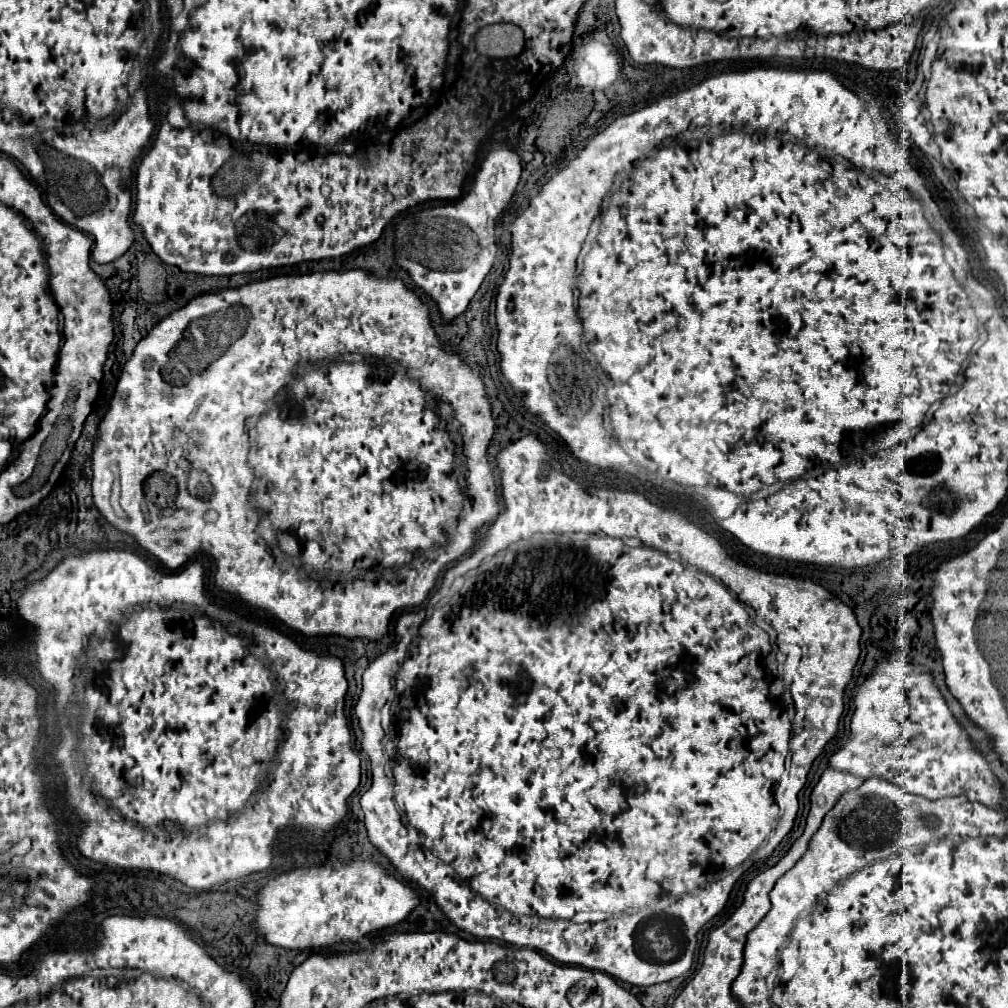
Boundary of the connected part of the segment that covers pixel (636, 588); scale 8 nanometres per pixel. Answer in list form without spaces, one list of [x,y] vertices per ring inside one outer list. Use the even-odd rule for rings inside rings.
[[[524,436],[524,438],[520,438],[520,440],[516,440],[516,442],[512,442],[512,444],[508,444],[508,446],[506,446],[506,448],[502,448],[502,450],[500,450],[500,452],[498,452],[498,454],[496,454],[496,466],[498,466],[498,470],[500,470],[500,484],[502,484],[502,500],[504,500],[504,512],[500,512],[500,516],[498,516],[498,518],[496,518],[496,522],[492,522],[492,524],[490,524],[490,526],[488,526],[488,530],[486,530],[486,534],[484,534],[484,536],[482,536],[482,538],[480,538],[480,542],[478,542],[478,546],[476,546],[476,548],[474,548],[474,552],[472,552],[472,554],[470,554],[470,556],[468,556],[468,558],[464,558],[464,560],[462,560],[462,562],[458,562],[458,564],[456,564],[456,566],[452,566],[452,568],[450,568],[450,570],[446,570],[446,574],[444,574],[444,580],[442,580],[442,586],[450,586],[450,584],[452,584],[452,582],[454,582],[454,578],[456,578],[456,576],[464,576],[464,574],[466,574],[466,572],[470,572],[470,570],[474,570],[474,568],[476,568],[476,566],[478,566],[478,564],[480,564],[480,562],[482,562],[482,560],[484,560],[484,558],[486,558],[486,556],[490,556],[490,558],[486,558],[486,560],[484,560],[484,562],[482,562],[482,564],[480,564],[480,566],[478,566],[478,568],[476,568],[476,576],[468,576],[468,578],[466,578],[466,582],[464,582],[464,586],[462,586],[462,588],[460,588],[460,590],[458,590],[458,592],[456,592],[456,594],[454,594],[454,596],[452,596],[452,598],[448,598],[448,596],[446,596],[446,598],[442,598],[442,602],[439,602],[439,600],[440,600],[440,599],[437,599],[437,597],[436,597],[436,593],[434,593],[434,594],[433,594],[433,595],[432,595],[432,596],[431,596],[431,597],[430,597],[430,599],[429,599],[429,601],[430,601],[430,602],[433,602],[433,603],[436,603],[436,604],[437,604],[437,603],[438,603],[438,606],[432,606],[432,612],[428,612],[428,614],[430,614],[430,616],[428,616],[428,614],[426,614],[426,622],[419,622],[419,623],[420,623],[420,624],[419,624],[419,625],[417,625],[417,623],[418,623],[418,620],[422,620],[422,609],[418,609],[418,611],[420,611],[420,612],[410,612],[410,611],[409,611],[409,612],[402,612],[402,613],[401,613],[401,614],[400,614],[400,615],[399,615],[399,616],[398,616],[398,617],[397,617],[397,618],[396,618],[396,620],[395,620],[395,622],[394,622],[394,634],[396,634],[396,643],[397,643],[397,642],[398,642],[398,641],[399,641],[399,638],[400,638],[400,636],[401,636],[401,635],[402,635],[402,634],[404,634],[404,632],[406,632],[406,630],[418,630],[418,636],[416,636],[416,640],[414,640],[414,642],[412,642],[412,644],[410,644],[410,648],[408,648],[408,654],[406,654],[406,658],[404,658],[404,662],[402,662],[402,664],[400,664],[400,666],[399,666],[399,665],[398,665],[398,662],[396,662],[396,656],[394,656],[394,648],[388,648],[388,650],[386,650],[386,652],[384,652],[384,654],[380,654],[380,656],[378,656],[378,658],[374,658],[374,660],[372,660],[372,662],[370,662],[370,664],[368,664],[368,668],[366,668],[366,670],[364,670],[364,674],[362,674],[362,692],[360,692],[360,696],[358,696],[358,702],[356,702],[356,706],[354,706],[354,714],[356,714],[356,718],[358,718],[358,726],[360,726],[360,732],[362,732],[362,734],[360,734],[360,744],[362,744],[362,750],[364,750],[364,752],[366,752],[366,756],[368,756],[368,758],[370,758],[370,764],[372,764],[372,786],[370,786],[370,788],[368,788],[368,792],[366,792],[366,794],[364,794],[364,796],[362,796],[362,798],[360,798],[360,804],[362,804],[362,810],[364,810],[364,824],[366,824],[366,830],[368,830],[368,838],[370,838],[370,842],[372,842],[372,844],[374,844],[374,846],[376,846],[376,850],[378,850],[378,852],[382,852],[382,854],[384,854],[384,856],[386,856],[386,858],[388,858],[388,860],[390,860],[390,864],[392,864],[392,866],[394,866],[394,868],[396,868],[396,870],[398,870],[398,872],[400,872],[400,874],[402,874],[402,876],[404,876],[404,878],[406,878],[406,880],[410,880],[410,882],[414,882],[414,884],[416,884],[416,886],[418,886],[418,888],[420,888],[420,890],[424,890],[424,892],[428,892],[428,894],[432,894],[432,898],[434,898],[434,902],[436,902],[436,904],[438,904],[438,908],[440,908],[440,910],[442,910],[442,914],[444,914],[444,916],[446,916],[446,918],[448,918],[448,920],[450,920],[450,922],[452,922],[452,924],[454,924],[454,926],[458,926],[458,928],[460,928],[460,930],[464,930],[464,932],[468,932],[468,934],[472,934],[472,936],[474,936],[474,938],[482,938],[482,940],[498,940],[498,942],[504,942],[504,944],[508,944],[508,946],[514,946],[514,948],[530,948],[530,950],[538,950],[538,952],[544,952],[544,954],[548,954],[548,956],[552,956],[552,958],[554,958],[554,960],[558,960],[558,962],[562,962],[562,964],[576,964],[576,966],[584,966],[584,968],[588,968],[588,970],[600,970],[600,972],[606,972],[606,974],[610,974],[610,976],[612,976],[612,978],[616,978],[616,980],[622,980],[622,982],[628,982],[628,984],[634,984],[634,986],[652,986],[652,984],[662,984],[662,982],[668,982],[668,980],[672,980],[672,978],[678,978],[678,976],[682,976],[682,974],[686,974],[686,972],[688,972],[688,970],[690,970],[690,968],[692,968],[692,960],[694,960],[694,948],[696,948],[696,934],[698,934],[698,930],[700,930],[700,928],[702,928],[702,926],[704,926],[704,924],[706,924],[706,922],[708,922],[708,920],[712,920],[712,918],[714,918],[714,916],[716,916],[716,914],[718,914],[718,912],[720,912],[720,910],[722,910],[722,908],[724,908],[724,904],[726,904],[726,900],[728,900],[728,896],[730,896],[730,890],[732,890],[732,886],[734,886],[734,884],[735,884],[735,882],[736,882],[736,881],[737,881],[737,880],[738,880],[738,879],[739,879],[739,877],[740,877],[740,876],[741,876],[741,875],[742,875],[742,874],[743,874],[743,873],[744,873],[744,872],[745,872],[745,871],[746,871],[746,870],[748,870],[748,869],[749,869],[749,867],[750,867],[750,866],[752,866],[752,865],[753,865],[753,864],[754,864],[754,863],[756,863],[756,862],[757,862],[757,861],[759,861],[759,860],[761,860],[761,859],[763,859],[763,858],[765,858],[765,857],[768,857],[768,856],[770,856],[770,855],[771,855],[771,854],[772,854],[772,852],[773,852],[773,851],[774,851],[774,850],[775,850],[775,848],[776,848],[776,847],[777,847],[777,846],[778,846],[778,845],[779,845],[779,844],[780,844],[780,842],[781,842],[781,841],[782,841],[782,840],[783,840],[783,838],[784,838],[784,837],[785,837],[785,836],[786,836],[786,835],[787,835],[787,834],[788,834],[788,833],[789,833],[789,832],[790,832],[790,831],[791,831],[791,829],[792,829],[792,828],[793,828],[793,826],[794,826],[794,818],[796,818],[796,812],[798,812],[798,800],[796,800],[796,794],[798,794],[798,790],[800,790],[800,788],[802,788],[802,786],[804,786],[804,782],[806,782],[806,776],[808,776],[808,770],[810,770],[810,766],[812,766],[812,762],[814,762],[814,760],[816,760],[816,756],[818,756],[818,754],[820,754],[820,752],[822,752],[822,748],[824,748],[824,746],[826,746],[826,742],[828,742],[828,740],[832,740],[832,736],[834,736],[834,734],[836,734],[836,732],[838,732],[838,720],[840,720],[840,716],[842,716],[842,712],[844,712],[844,702],[842,702],[842,698],[844,698],[844,688],[846,688],[846,684],[848,684],[848,682],[850,682],[850,680],[852,680],[852,670],[854,670],[854,666],[856,666],[856,662],[858,662],[858,656],[860,656],[860,634],[862,634],[862,630],[860,630],[860,626],[858,626],[858,620],[856,620],[856,614],[854,614],[854,612],[852,612],[852,608],[850,608],[850,606],[846,606],[846,604],[842,604],[842,602],[840,602],[840,600],[838,600],[838,598],[834,598],[834,596],[832,596],[832,594],[830,594],[830,592],[828,592],[828,590],[824,590],[824,588],[822,588],[822,586],[818,586],[818,584],[814,584],[814,582],[810,582],[810,580],[798,580],[798,578],[790,578],[790,576],[778,576],[778,574],[768,574],[768,572],[760,572],[760,570],[756,570],[756,568],[750,568],[750,565],[746,565],[746,564],[745,564],[745,563],[743,563],[743,562],[736,562],[736,560],[732,560],[732,558],[730,558],[730,556],[728,556],[728,554],[726,554],[726,552],[724,552],[724,548],[722,548],[722,546],[720,546],[720,542],[718,542],[718,540],[716,540],[716,538],[712,538],[712,536],[710,536],[710,534],[706,534],[706,532],[704,532],[704,530],[700,530],[700,528],[698,528],[698,526],[694,526],[694,524],[692,524],[692,522],[688,522],[688,520],[686,520],[686,518],[684,518],[684,515],[682,515],[682,514],[681,514],[681,513],[680,513],[680,512],[679,512],[679,511],[678,511],[678,510],[664,510],[664,508],[660,508],[660,506],[656,506],[656,504],[652,504],[652,502],[650,502],[650,501],[649,501],[649,500],[648,500],[648,499],[647,499],[647,498],[644,498],[644,496],[642,496],[642,494],[636,494],[636,492],[618,492],[618,490],[586,490],[586,488],[582,488],[582,486],[580,486],[580,484],[578,484],[578,482],[576,482],[576,480],[572,480],[572,478],[568,478],[568,476],[566,476],[566,474],[562,474],[562,470],[560,470],[560,466],[558,466],[558,464],[556,464],[556,462],[554,462],[554,460],[552,460],[552,458],[550,458],[550,456],[548,456],[548,452],[546,452],[546,450],[544,450],[544,444],[542,444],[542,442],[540,442],[540,440],[536,440],[536,438],[534,438],[534,436]],[[596,530],[602,530],[602,532],[604,532],[604,534],[608,534],[608,536],[588,536],[588,538],[584,538],[584,536],[582,536],[582,534],[566,534],[566,532],[588,532],[588,534],[592,534],[592,532],[596,532]],[[622,536],[630,536],[630,538],[638,538],[638,540],[640,540],[640,542],[642,542],[642,544],[646,544],[646,546],[638,546],[638,548],[634,548],[634,546],[626,546],[626,544],[624,544],[624,542],[622,542],[622,540],[620,540],[620,538],[622,538]],[[654,548],[656,548],[656,550],[666,550],[666,552],[668,552],[668,554],[680,554],[680,558],[682,558],[682,562],[686,562],[686,564],[690,564],[690,566],[696,566],[696,568],[698,568],[698,569],[696,569],[696,568],[693,568],[693,567],[690,567],[690,566],[685,566],[685,565],[684,565],[684,564],[683,564],[683,563],[682,563],[682,562],[680,562],[680,560],[676,560],[676,558],[670,558],[670,556],[668,556],[668,558],[664,558],[664,560],[662,560],[662,558],[660,558],[660,556],[662,556],[662,554],[658,554],[658,552],[656,552],[656,550],[654,550]],[[626,550],[630,550],[630,558],[624,558],[624,560],[622,560],[622,562],[620,562],[620,564],[610,564],[610,562],[618,562],[618,558],[622,558],[622,554],[626,554]],[[550,598],[556,598],[556,604],[552,604],[552,606],[550,606],[550,608],[548,608],[548,616],[546,616],[546,614],[544,614],[544,616],[536,616],[536,618],[534,618],[534,610],[538,610],[538,602],[550,602]],[[500,610],[514,610],[514,614],[492,614],[492,612],[500,612]],[[806,610],[814,610],[814,614],[816,614],[816,612],[818,612],[818,616],[816,616],[816,618],[814,618],[814,620],[806,620],[806,614],[804,614],[804,612],[806,612]],[[768,635],[769,635],[769,637],[770,637],[770,640],[771,640],[771,642],[772,642],[772,644],[773,644],[773,646],[774,646],[774,648],[775,648],[775,649],[776,649],[776,652],[777,652],[777,660],[778,660],[778,663],[779,663],[779,665],[778,665],[778,670],[776,670],[776,660],[774,660],[774,648],[772,648],[772,644],[768,644]],[[784,681],[785,681],[785,686],[788,686],[788,688],[789,688],[789,692],[790,692],[790,698],[789,698],[789,699],[788,699],[788,701],[785,701],[785,703],[787,703],[787,704],[791,704],[791,705],[785,705],[785,706],[784,706],[784,700],[782,700],[782,694],[784,694]],[[393,700],[394,700],[394,704],[398,704],[398,708],[396,708],[396,712],[394,712],[394,716],[392,716],[392,714],[391,714],[391,712],[390,712],[390,706],[391,706],[391,704],[392,704],[392,702],[393,702]],[[786,709],[794,709],[794,712],[793,712],[793,718],[788,718],[788,712],[786,712]],[[391,722],[392,722],[392,724],[394,724],[394,730],[396,730],[396,746],[394,746],[394,748],[388,748],[388,756],[386,756],[386,754],[385,754],[385,753],[384,753],[384,746],[383,746],[383,752],[382,752],[382,745],[383,745],[383,742],[382,742],[382,740],[383,740],[383,738],[384,738],[384,737],[385,737],[385,732],[384,732],[384,729],[383,729],[383,727],[382,727],[382,723],[391,723]],[[788,740],[790,740],[790,742],[789,742],[789,749],[790,749],[790,752],[791,752],[791,754],[792,754],[792,755],[791,755],[791,758],[792,758],[792,766],[790,766],[790,774],[789,774],[789,778],[790,778],[790,782],[788,782],[788,790],[786,790],[786,792],[788,792],[788,798],[786,798],[786,796],[785,796],[785,794],[784,794],[784,793],[785,793],[785,792],[784,792],[784,791],[782,791],[782,792],[781,792],[781,791],[779,791],[779,790],[776,790],[776,789],[778,789],[778,788],[779,788],[779,787],[782,787],[782,788],[783,788],[783,789],[785,789],[785,786],[777,786],[777,785],[776,785],[776,784],[778,784],[778,780],[780,780],[780,776],[782,776],[782,772],[784,772],[784,758],[786,758],[786,757],[787,757],[787,756],[786,756],[786,754],[789,754],[789,752],[788,752]],[[384,757],[385,757],[385,758],[386,758],[386,760],[387,760],[387,761],[388,761],[388,762],[390,762],[390,770],[392,770],[392,774],[393,774],[393,780],[391,780],[391,779],[390,779],[390,778],[388,778],[388,776],[386,776],[386,772],[384,772],[384,764],[386,764],[386,760],[384,760]],[[401,812],[404,812],[404,814],[405,814],[405,815],[406,815],[406,818],[408,818],[408,824],[409,824],[409,825],[410,825],[410,826],[412,826],[412,828],[414,828],[414,829],[415,829],[415,830],[416,830],[416,834],[417,834],[417,835],[410,835],[410,832],[408,832],[408,829],[407,829],[407,827],[406,827],[406,826],[402,826],[402,822],[403,822],[403,820],[402,820],[402,814],[401,814]],[[662,894],[663,894],[663,898],[664,898],[664,899],[665,899],[665,903],[669,903],[669,900],[670,900],[670,899],[669,899],[669,897],[670,897],[670,896],[669,896],[669,895],[667,895],[667,894],[672,894],[672,895],[673,895],[673,896],[674,896],[674,897],[676,897],[676,898],[678,898],[678,900],[676,900],[676,902],[674,902],[674,904],[670,904],[670,905],[669,905],[669,904],[667,904],[667,905],[666,905],[666,904],[665,904],[665,906],[663,906],[663,907],[662,907],[662,908],[658,908],[658,906],[654,906],[654,909],[653,909],[653,904],[655,904],[655,903],[656,903],[656,902],[658,902],[658,900],[660,900],[660,896],[662,896]]]

